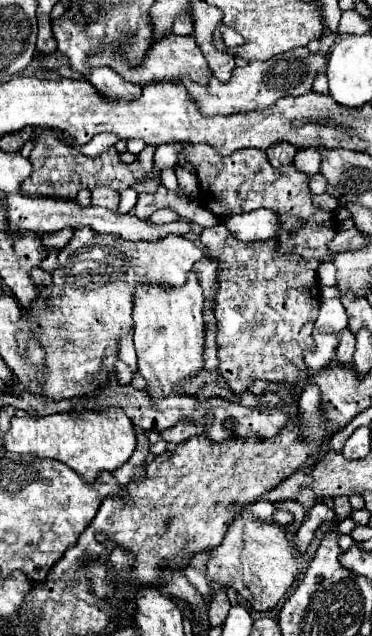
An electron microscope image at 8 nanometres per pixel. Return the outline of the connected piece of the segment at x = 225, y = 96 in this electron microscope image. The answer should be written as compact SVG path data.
M299 47L287 53L281 53L277 57L271 57L269 61L251 61L245 67L235 67L227 83L221 83L215 77L211 77L207 85L193 83L189 77L171 79L171 83L183 83L203 115L233 115L241 111L265 109L281 97L287 97L287 95L295 97L295 95L303 95L311 91L313 79L323 67L325 67L323 55L313 55L307 51L307 47Z

